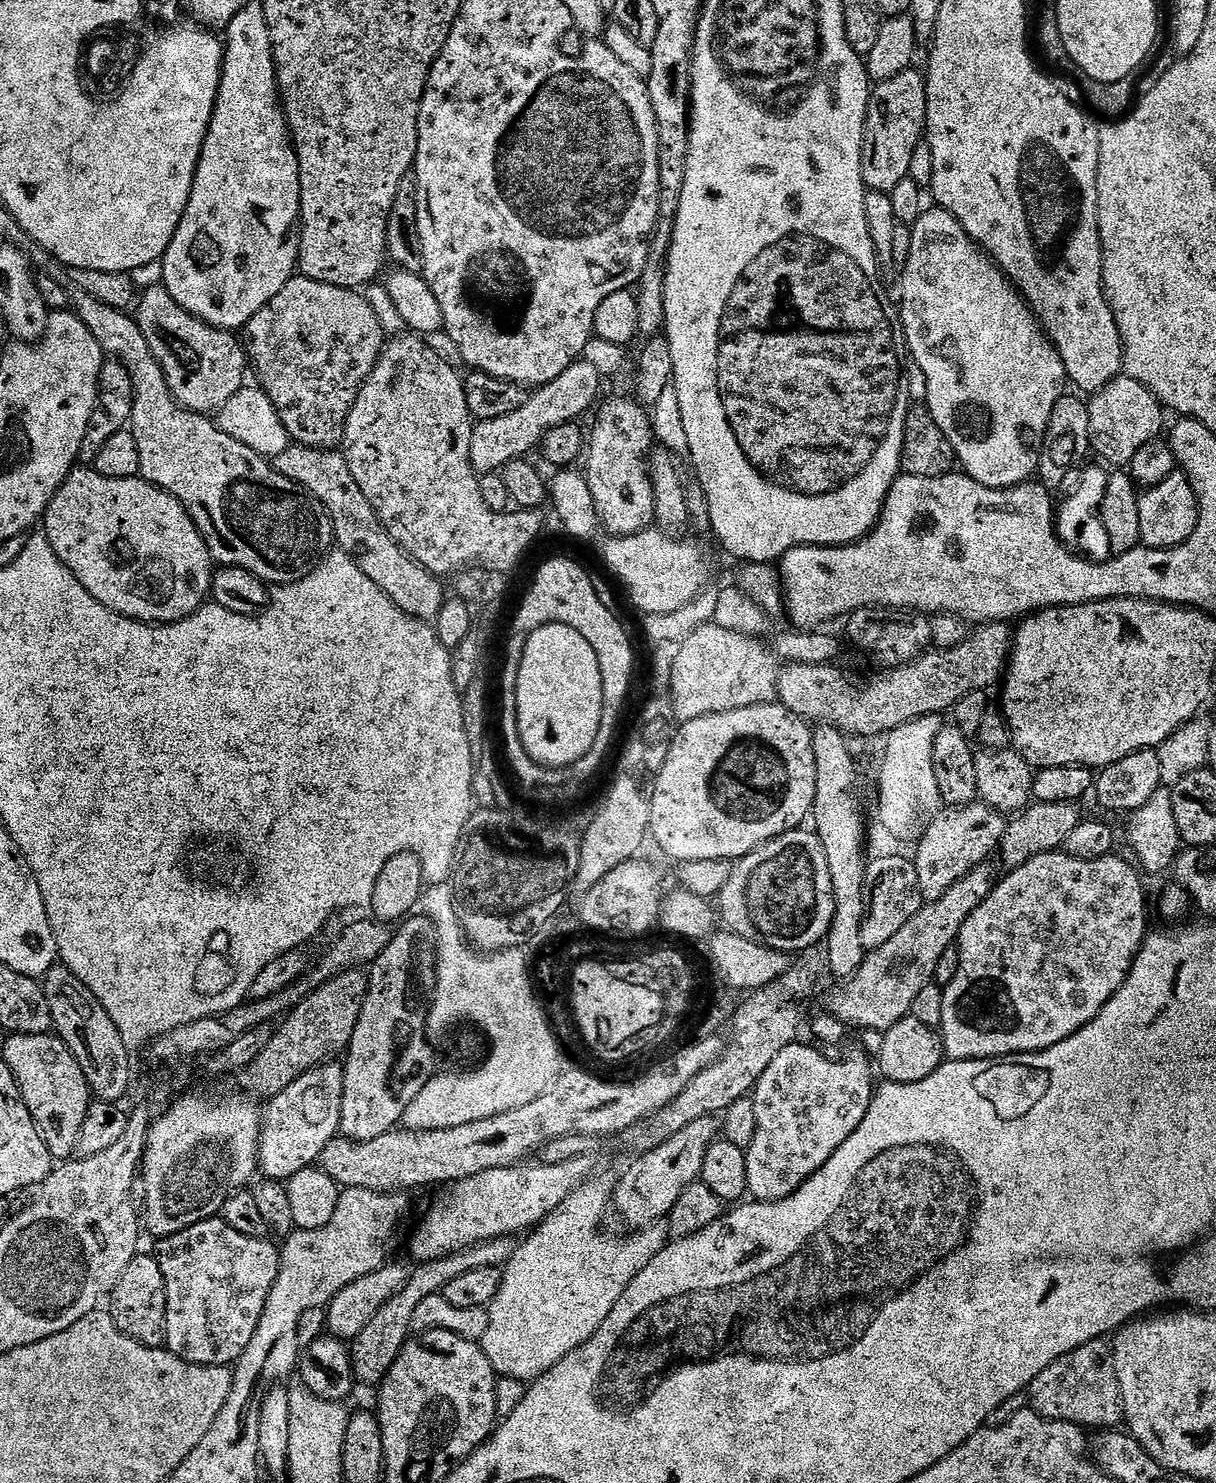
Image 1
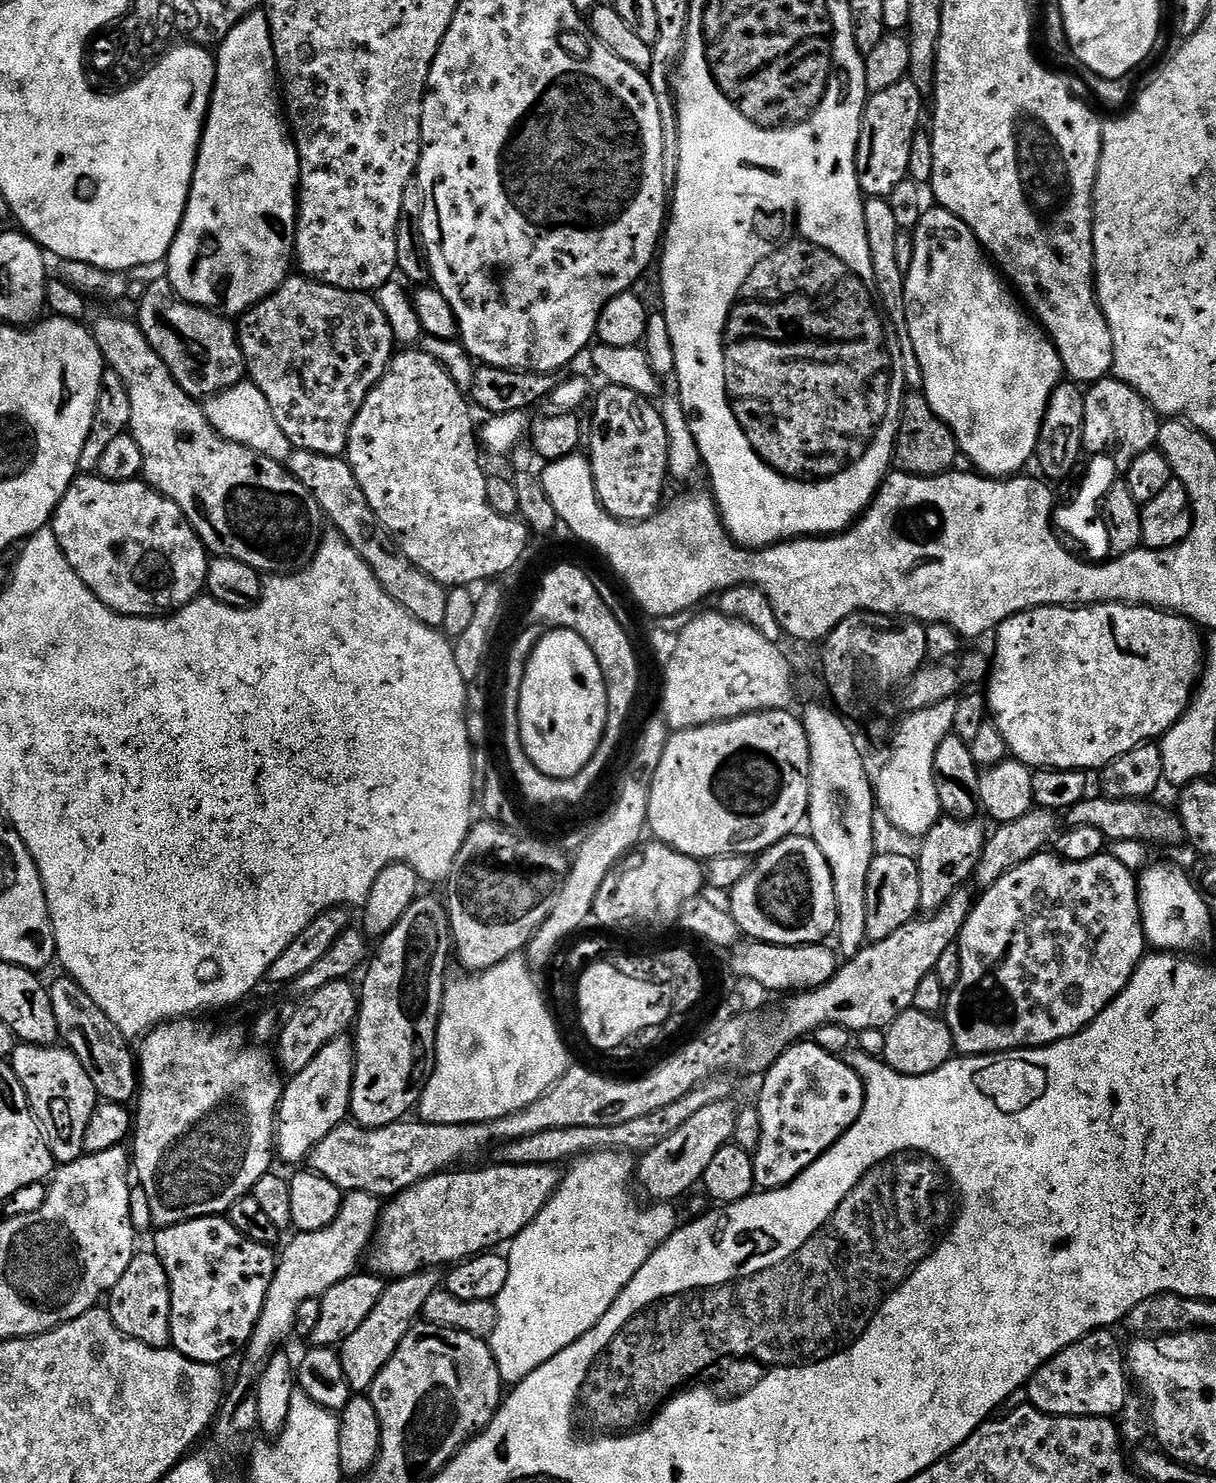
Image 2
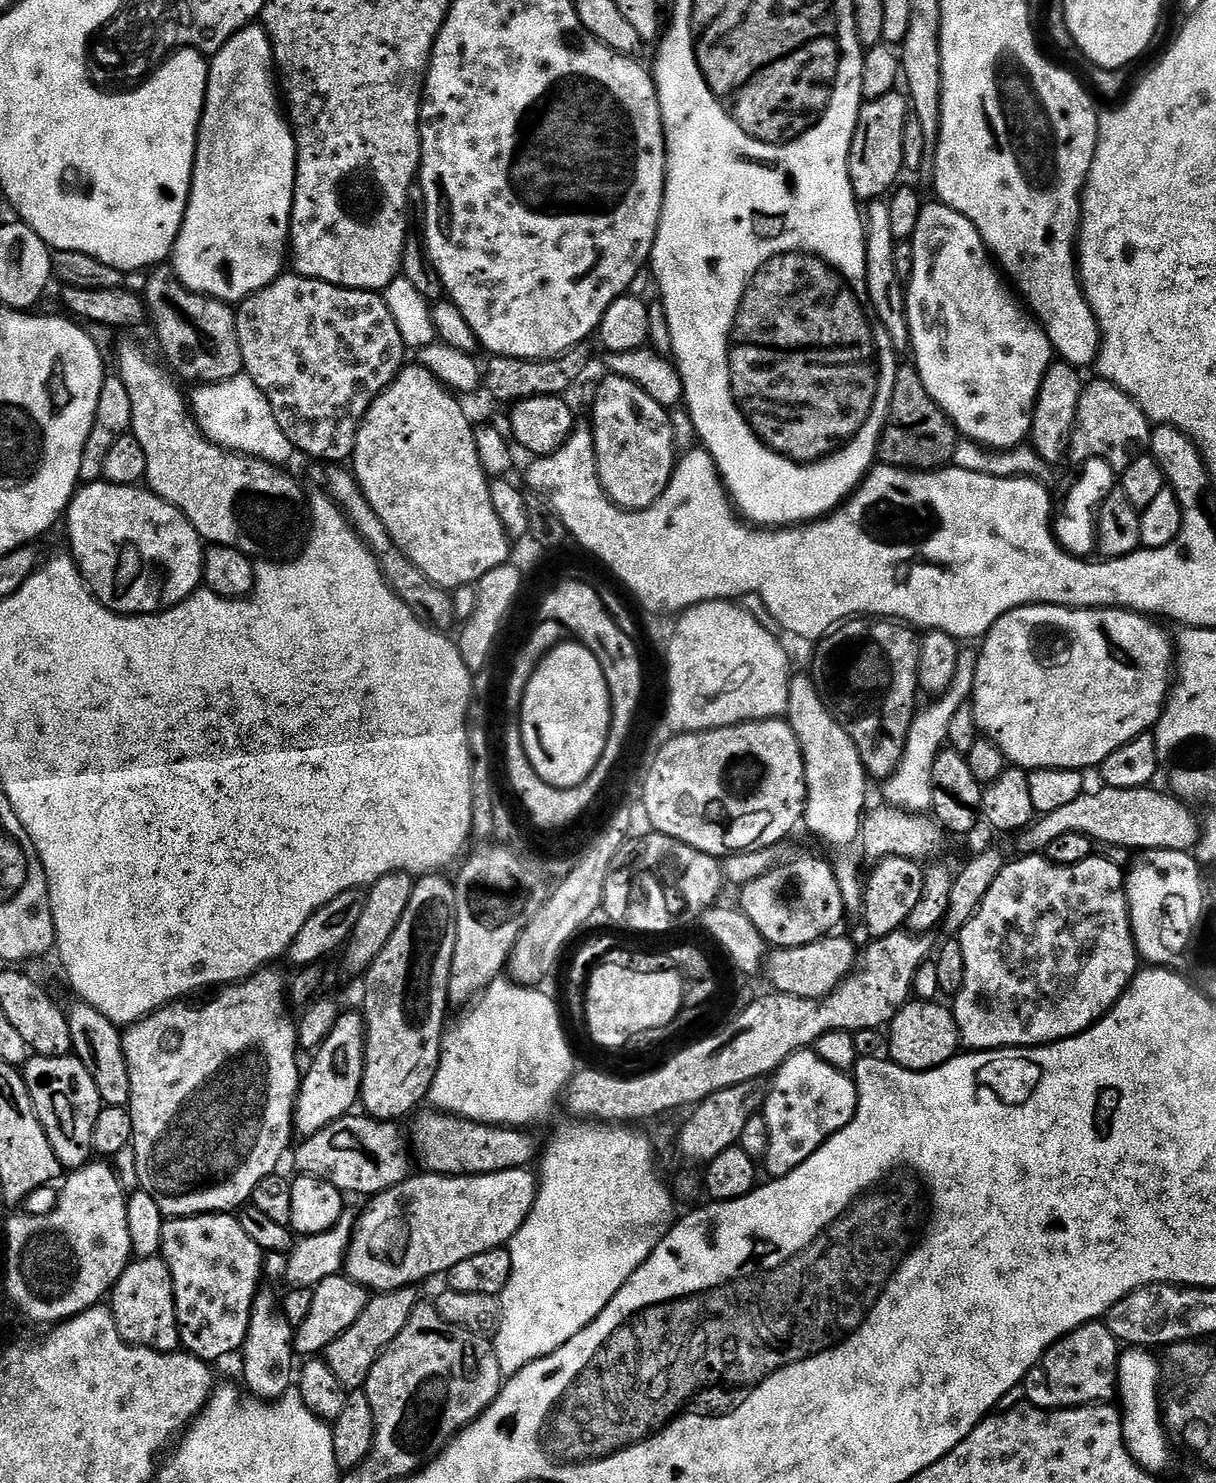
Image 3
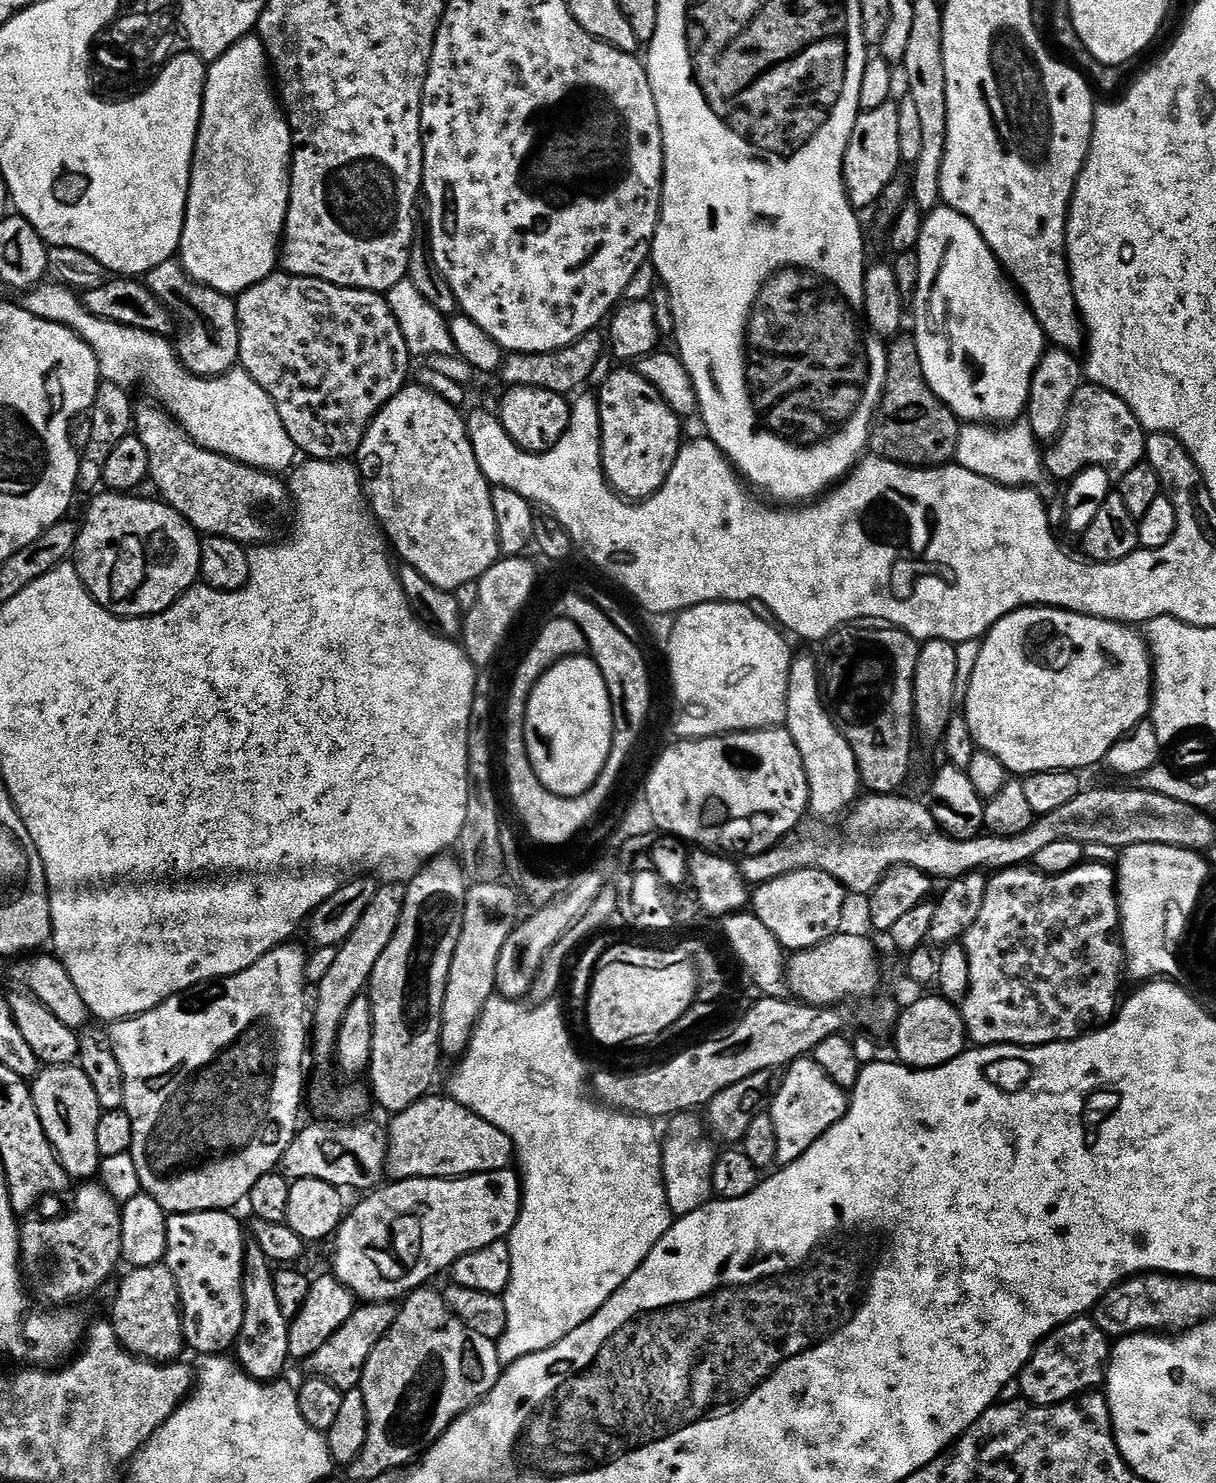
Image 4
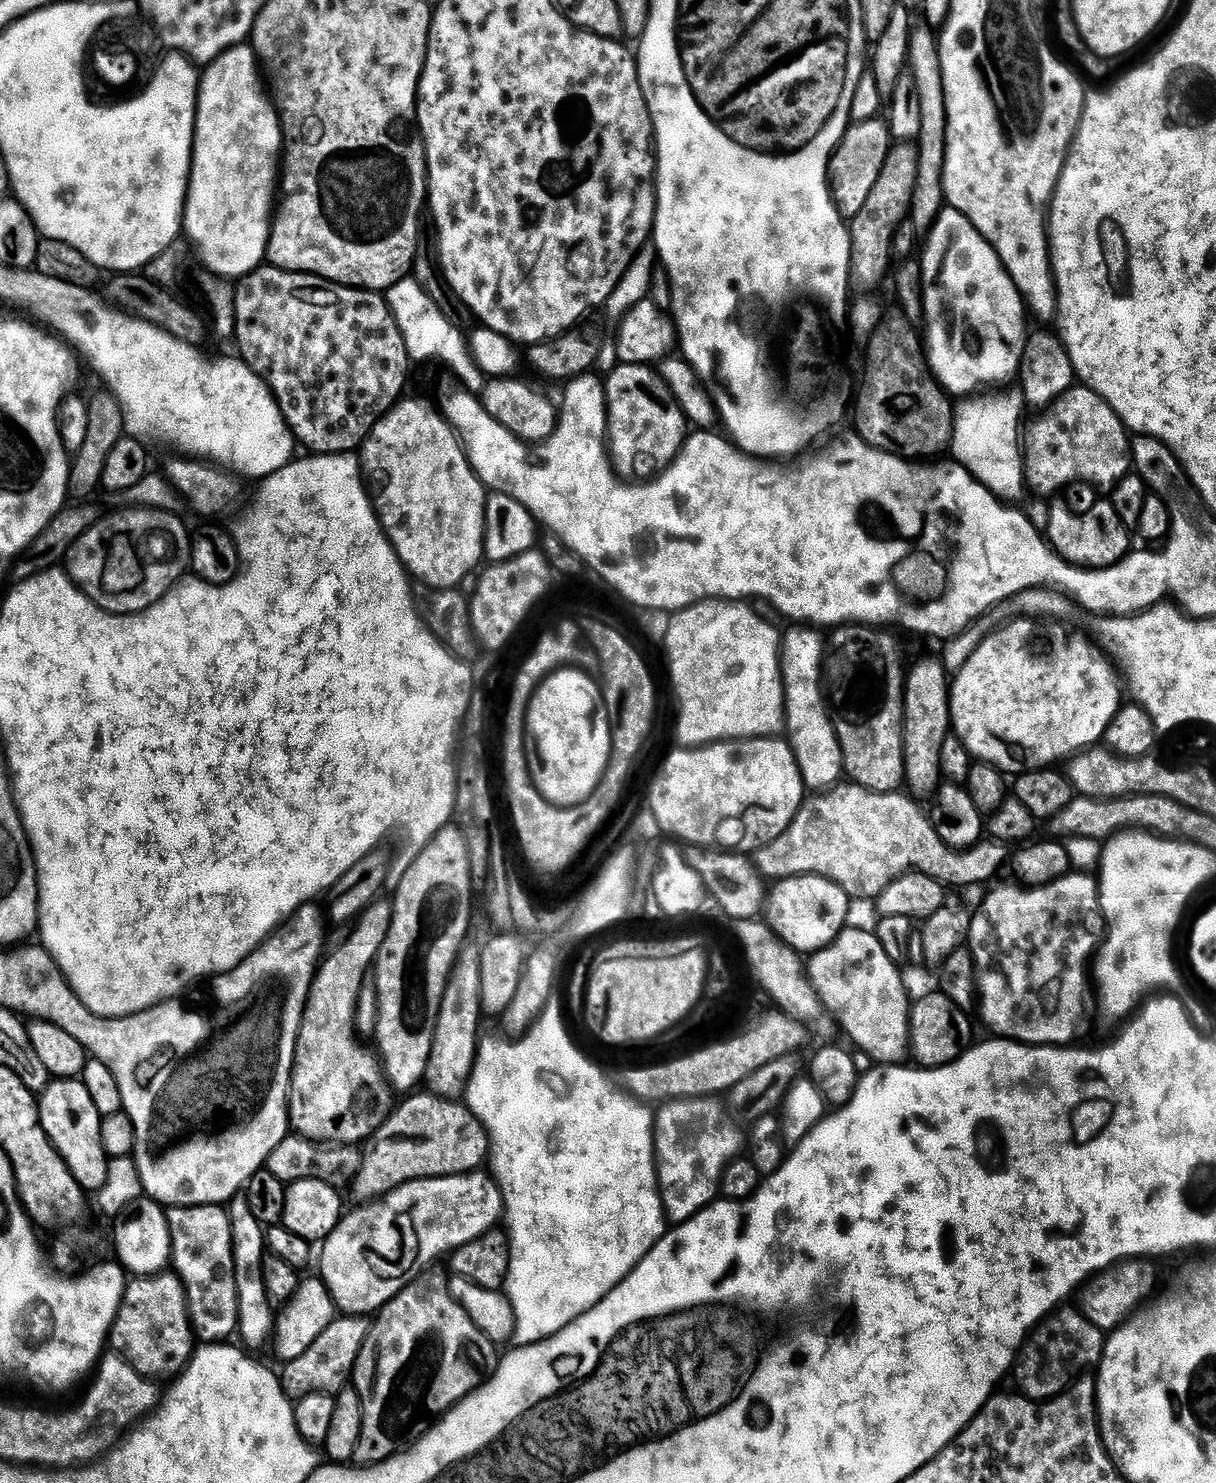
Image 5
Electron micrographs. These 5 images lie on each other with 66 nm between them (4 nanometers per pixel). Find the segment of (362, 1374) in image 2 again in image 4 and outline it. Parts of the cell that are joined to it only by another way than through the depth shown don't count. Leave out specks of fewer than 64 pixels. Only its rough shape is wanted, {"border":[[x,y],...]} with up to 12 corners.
{"border":[[361,1303],[308,1357],[307,1371],[343,1393],[394,1326],[397,1305]]}

